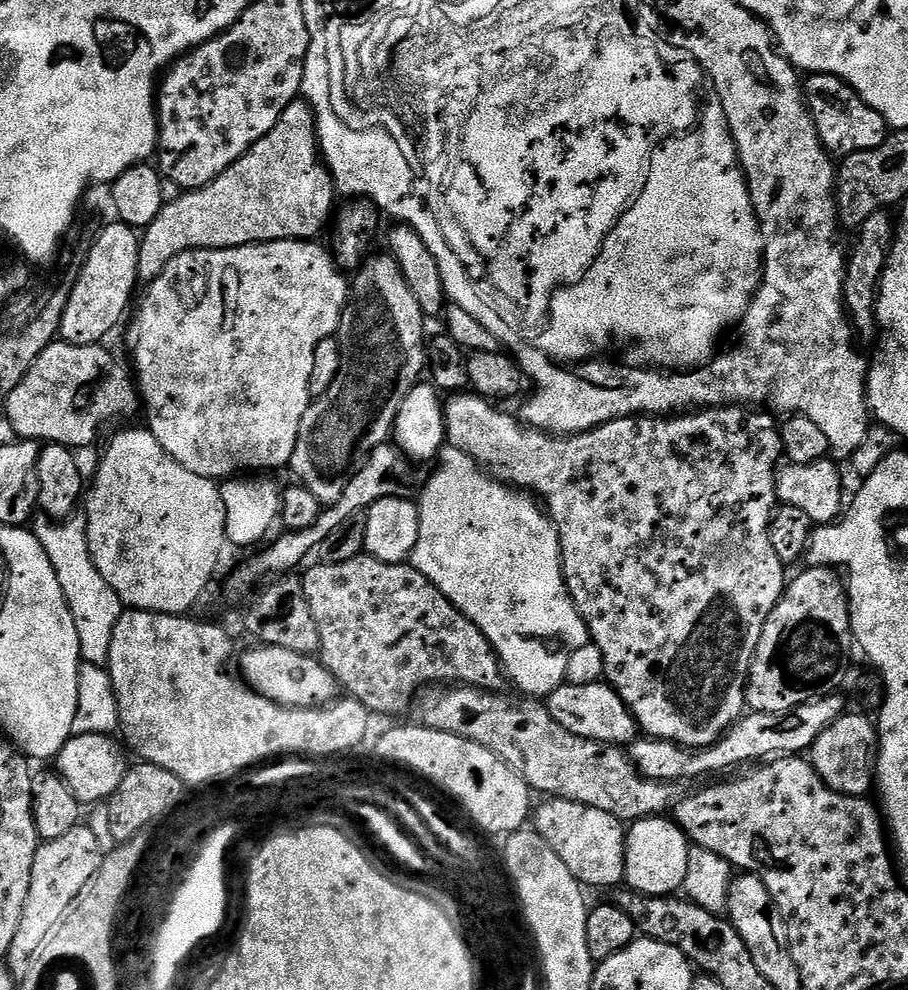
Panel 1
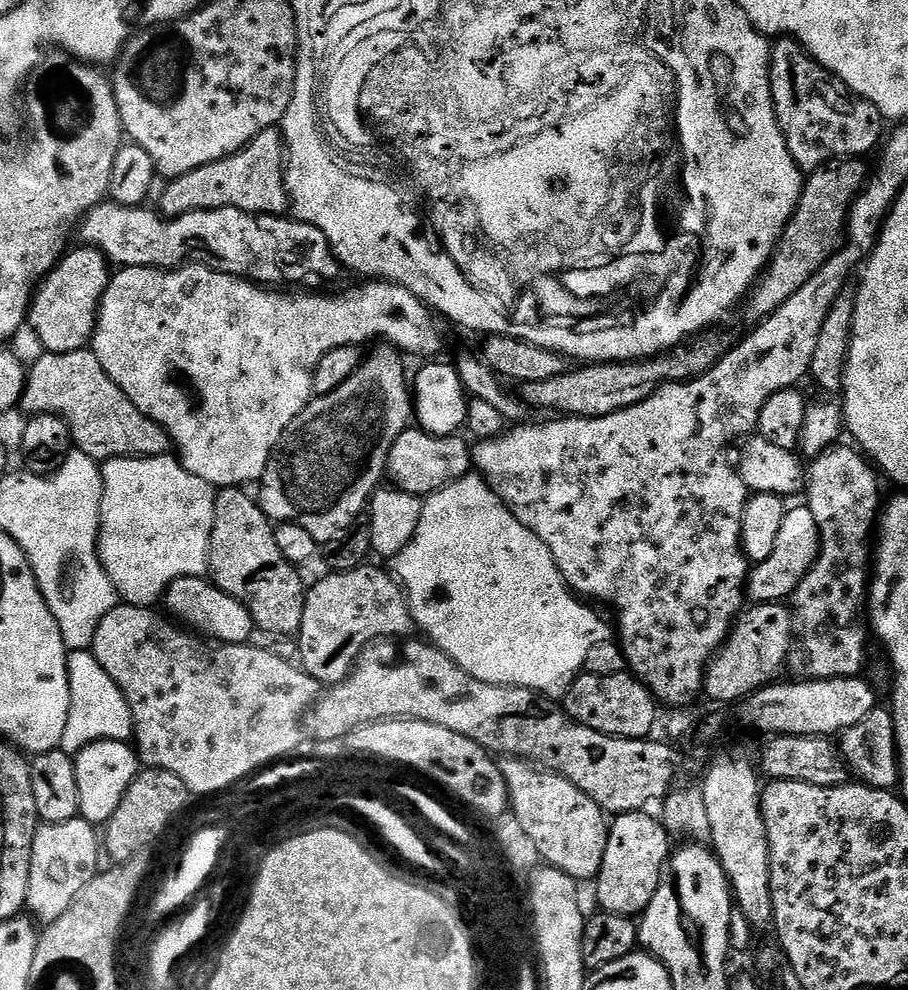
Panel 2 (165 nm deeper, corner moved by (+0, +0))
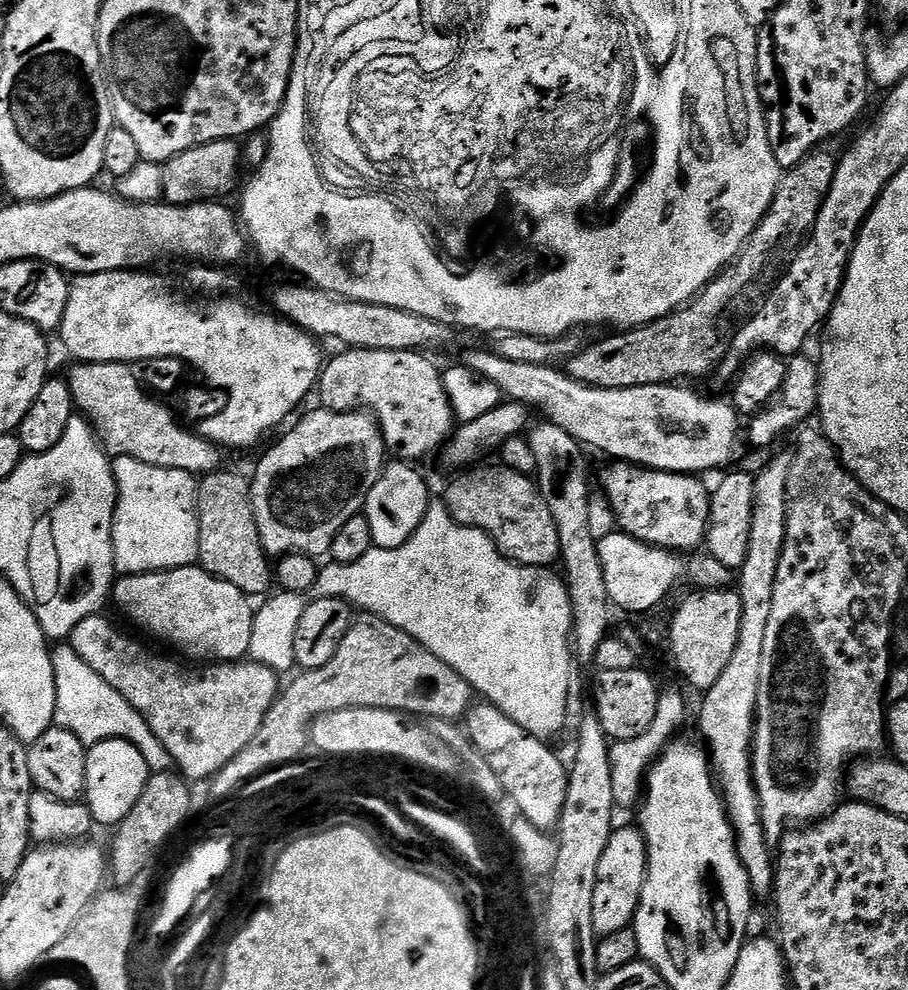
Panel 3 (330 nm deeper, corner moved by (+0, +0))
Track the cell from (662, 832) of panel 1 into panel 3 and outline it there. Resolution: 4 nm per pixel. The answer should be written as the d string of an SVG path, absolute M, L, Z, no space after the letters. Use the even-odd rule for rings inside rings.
M617 827L606 842L606 851L598 862L598 882L594 882L594 930L597 937L618 934L636 919L638 902L642 898L645 870L648 868L648 851L637 827Z

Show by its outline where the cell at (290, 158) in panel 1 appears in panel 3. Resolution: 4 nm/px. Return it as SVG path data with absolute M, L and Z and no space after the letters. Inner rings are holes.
M219 140L206 142L202 146L194 146L194 150L186 150L174 158L170 158L162 166L164 173L163 199L169 204L202 204L216 202L227 192L236 188L236 167L242 164L242 148L237 141Z

